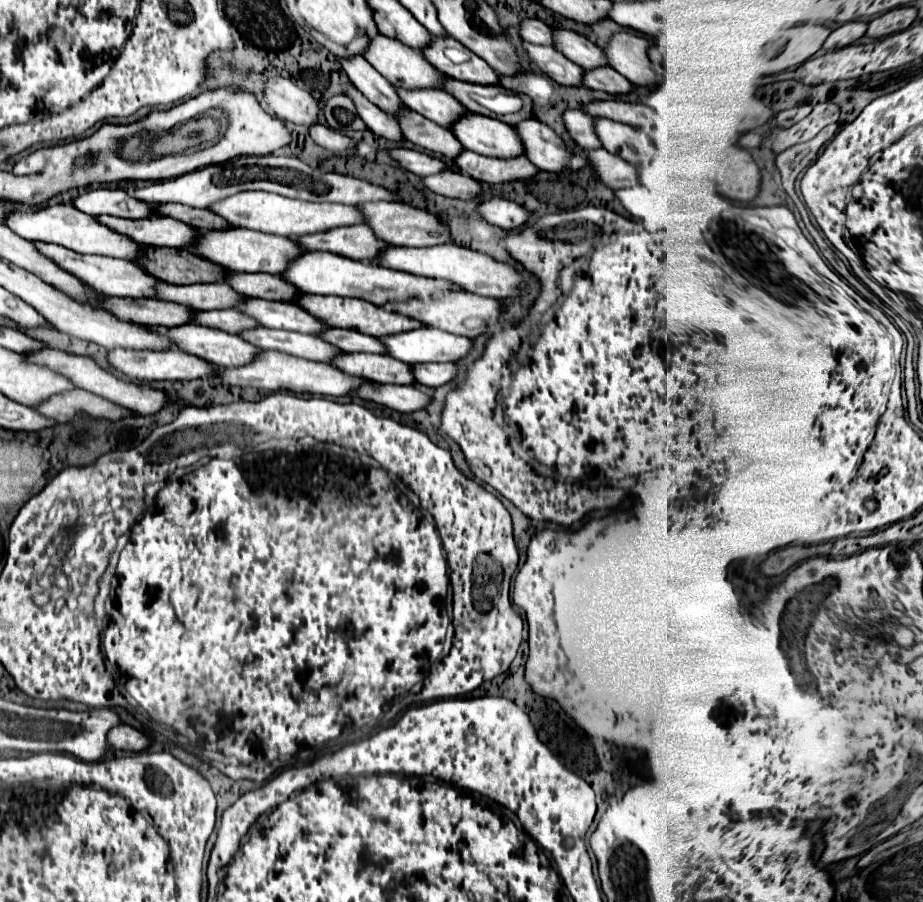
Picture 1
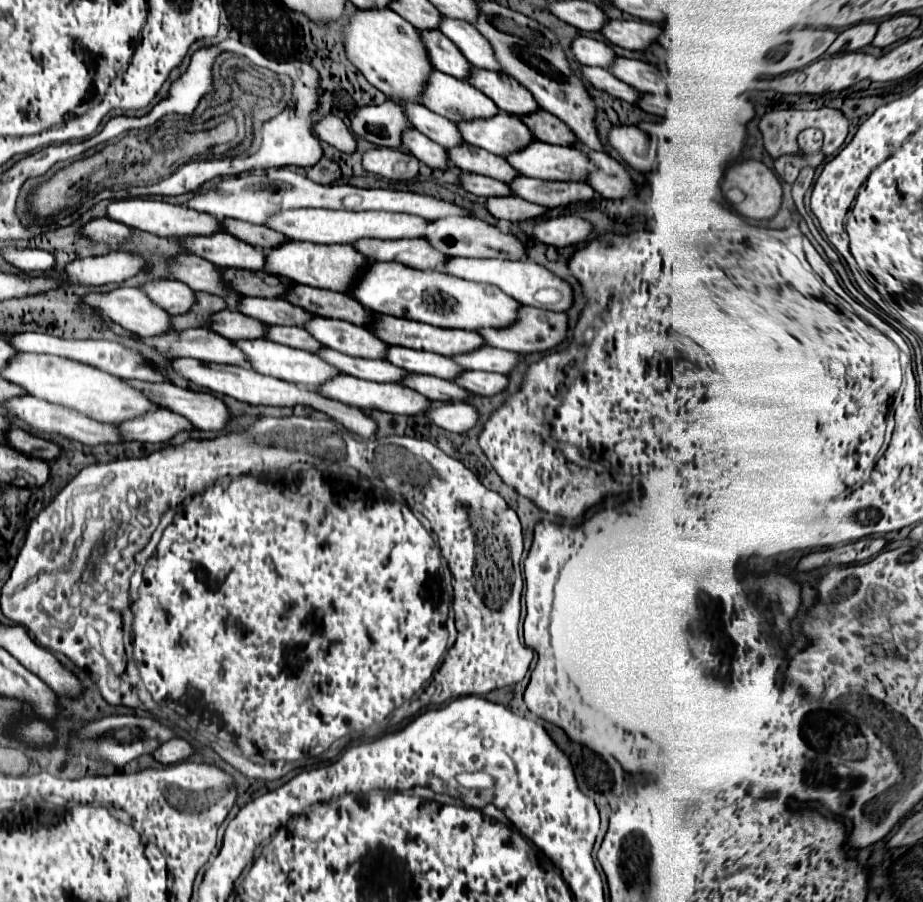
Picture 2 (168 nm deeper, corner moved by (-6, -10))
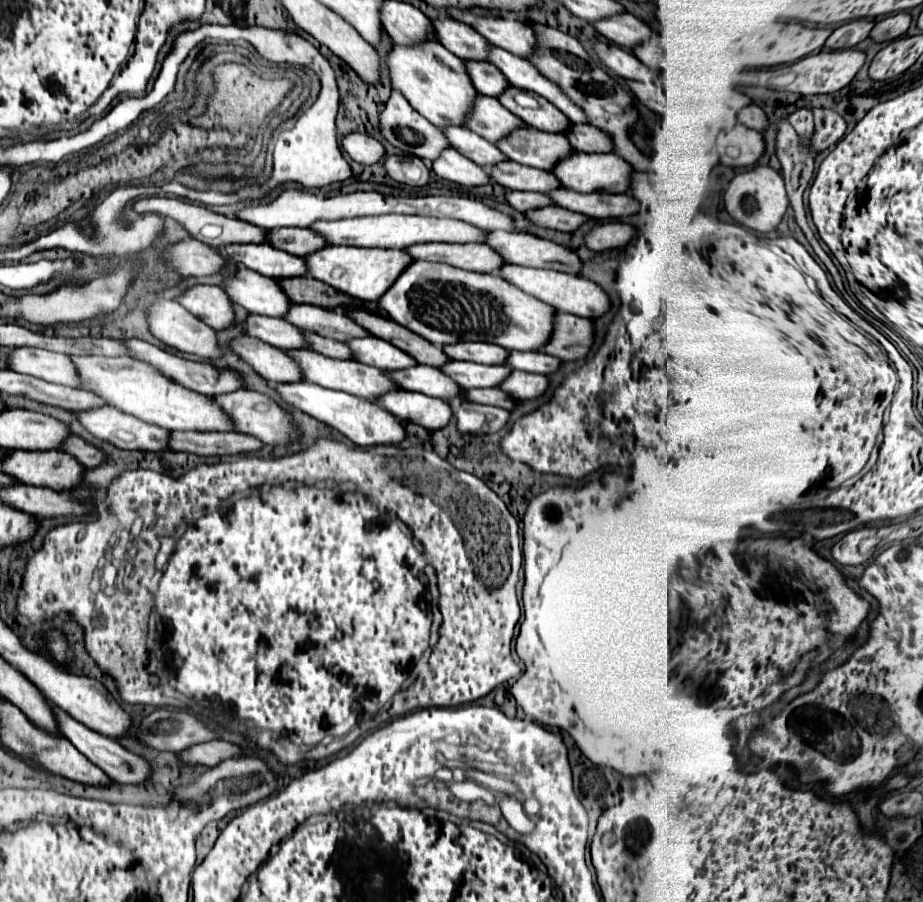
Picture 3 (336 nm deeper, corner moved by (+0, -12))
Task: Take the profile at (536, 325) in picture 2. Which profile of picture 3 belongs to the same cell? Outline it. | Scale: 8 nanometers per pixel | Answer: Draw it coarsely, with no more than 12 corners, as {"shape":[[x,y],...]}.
{"shape":[[557,312],[551,338],[537,352],[583,360],[591,320]]}

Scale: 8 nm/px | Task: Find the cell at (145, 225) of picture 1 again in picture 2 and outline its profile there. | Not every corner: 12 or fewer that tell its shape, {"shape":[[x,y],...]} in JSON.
{"shape":[[219,232],[181,240],[223,268],[263,270],[265,252]]}

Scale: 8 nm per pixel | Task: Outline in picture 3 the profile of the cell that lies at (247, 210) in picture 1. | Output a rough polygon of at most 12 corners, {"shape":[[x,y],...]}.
{"shape":[[403,214],[317,220],[327,244],[407,248],[479,242],[461,220]]}

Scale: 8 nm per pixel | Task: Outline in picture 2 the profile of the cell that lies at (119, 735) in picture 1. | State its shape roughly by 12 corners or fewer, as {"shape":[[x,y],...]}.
{"shape":[[175,738],[153,752],[161,764],[177,764],[195,754],[187,740]]}

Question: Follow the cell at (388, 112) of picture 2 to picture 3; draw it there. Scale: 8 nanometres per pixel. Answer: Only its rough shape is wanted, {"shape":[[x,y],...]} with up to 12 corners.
{"shape":[[399,92],[379,114],[379,134],[403,154],[433,160],[447,140]]}

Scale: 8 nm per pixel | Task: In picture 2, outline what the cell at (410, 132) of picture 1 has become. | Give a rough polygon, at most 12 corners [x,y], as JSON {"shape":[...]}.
{"shape":[[471,144],[447,150],[463,172],[507,182],[521,176],[503,156]]}

